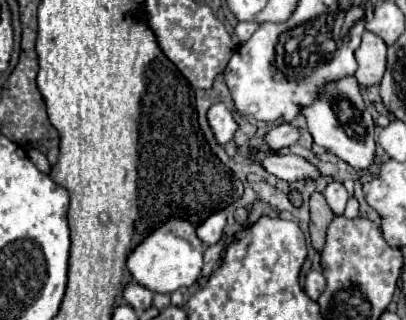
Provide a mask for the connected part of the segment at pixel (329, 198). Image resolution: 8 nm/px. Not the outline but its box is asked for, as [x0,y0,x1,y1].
[322,182,350,214]

